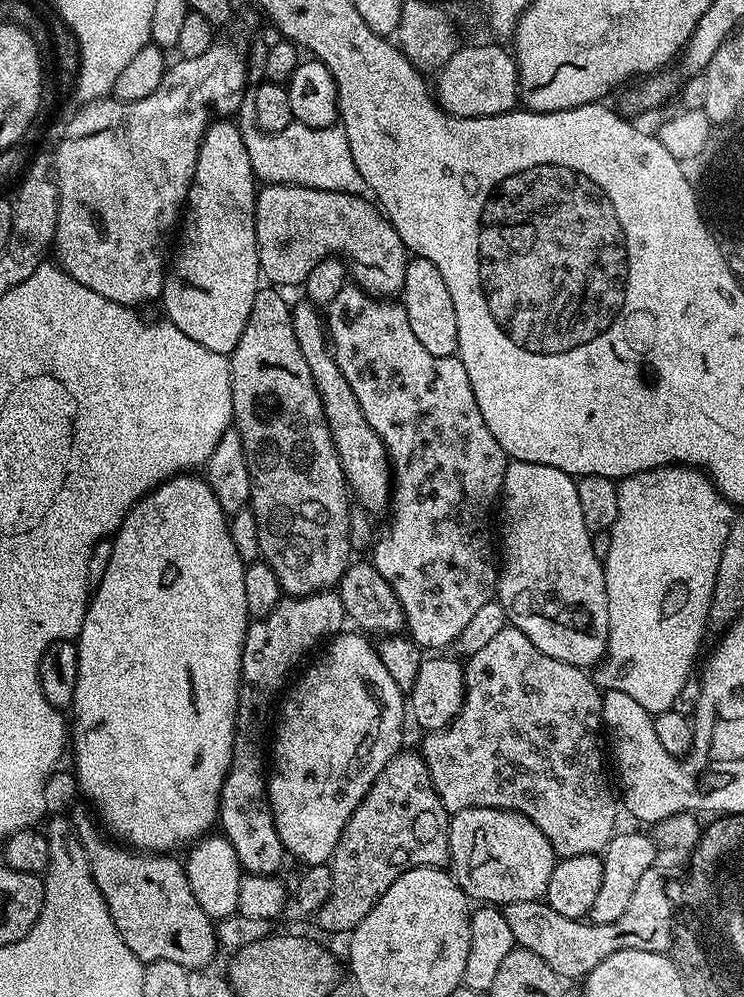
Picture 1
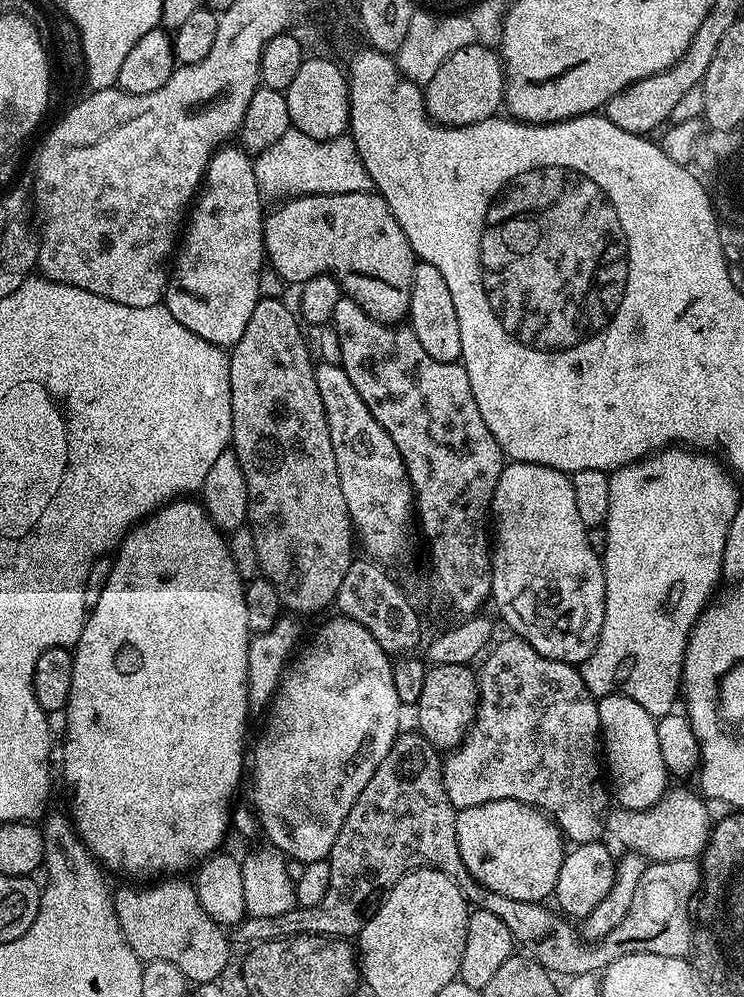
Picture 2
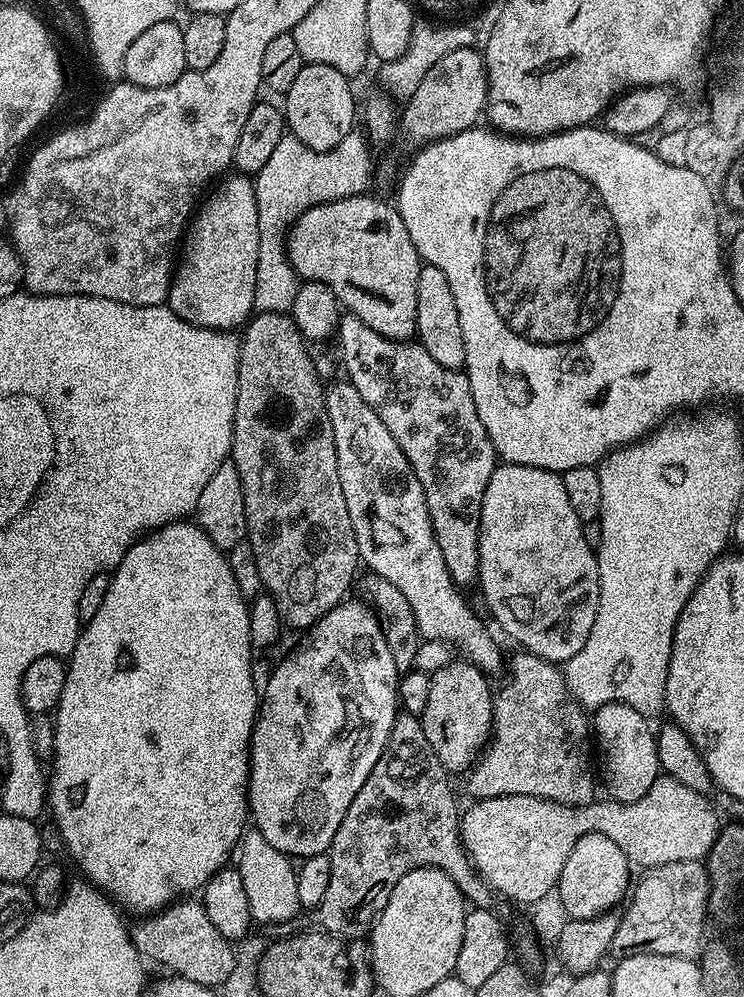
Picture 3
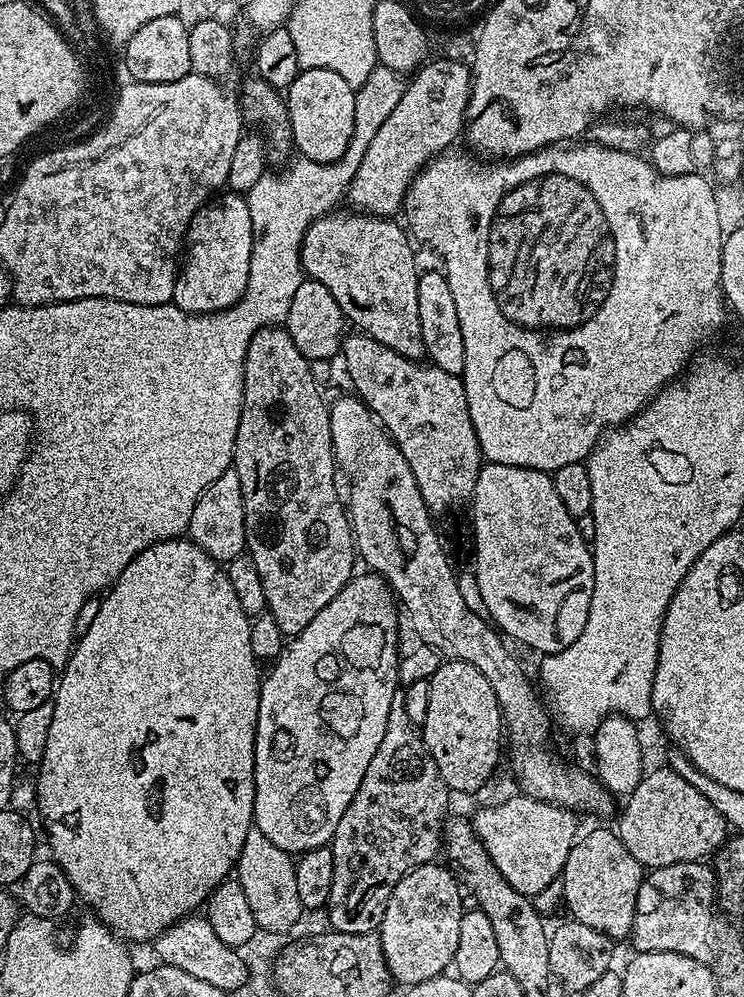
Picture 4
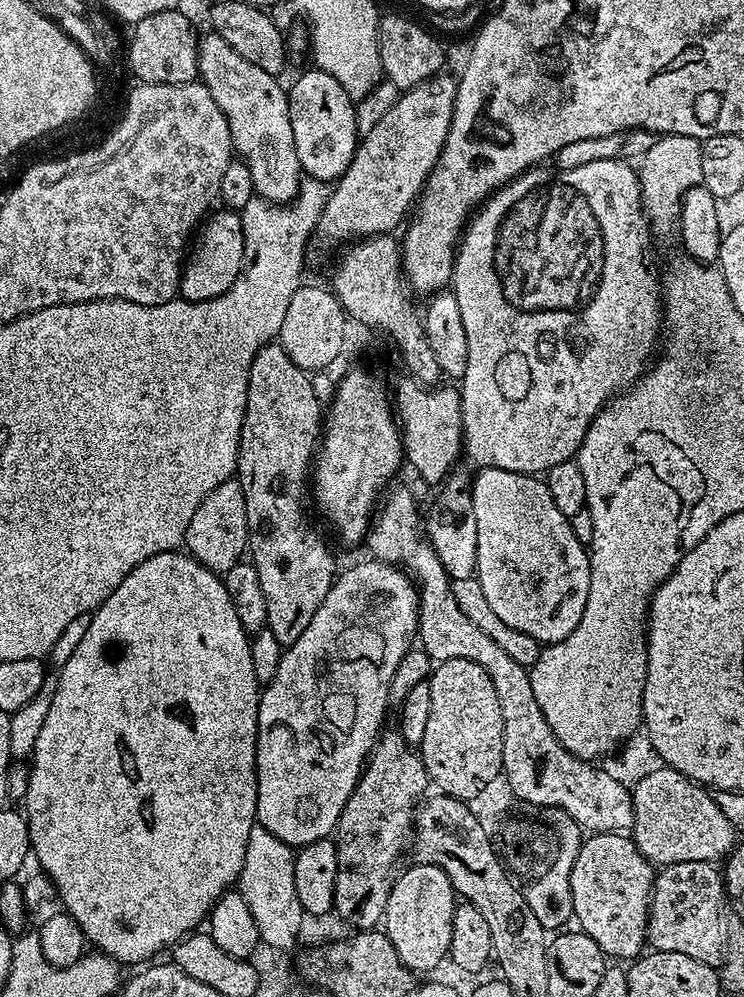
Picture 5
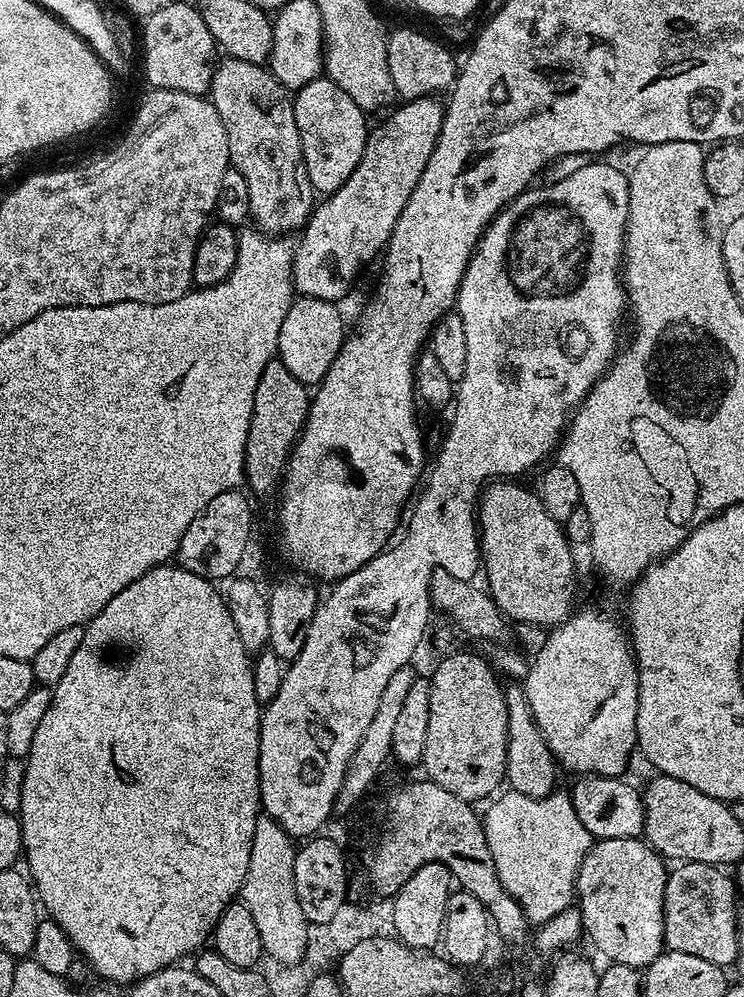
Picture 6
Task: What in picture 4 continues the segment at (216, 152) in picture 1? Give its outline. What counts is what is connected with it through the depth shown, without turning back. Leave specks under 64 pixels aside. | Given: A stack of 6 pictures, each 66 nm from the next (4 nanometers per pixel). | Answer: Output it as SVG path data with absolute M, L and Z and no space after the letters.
M225 191L199 208L188 227L186 251L176 273L172 303L195 316L221 312L237 304L244 297L250 278L253 239L250 206L241 193Z

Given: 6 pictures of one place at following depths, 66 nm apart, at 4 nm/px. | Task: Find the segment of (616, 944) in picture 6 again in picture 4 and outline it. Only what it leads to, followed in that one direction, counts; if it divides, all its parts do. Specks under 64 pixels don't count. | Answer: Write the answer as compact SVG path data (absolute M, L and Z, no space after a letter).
M611 827L608 828L596 828L585 836L583 833L570 850L562 873L562 904L572 911L569 912L571 919L616 941L623 936L625 939L631 933L638 890L646 872L634 854L626 850L619 835Z

